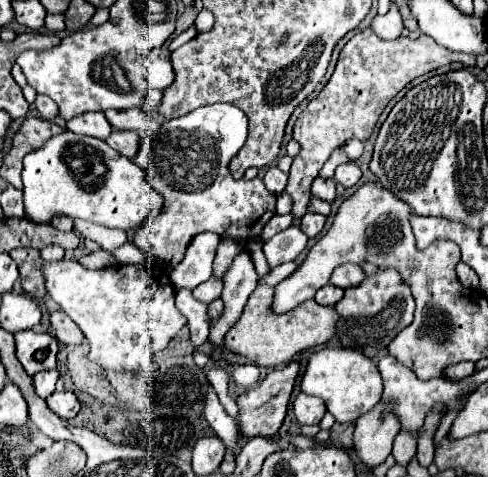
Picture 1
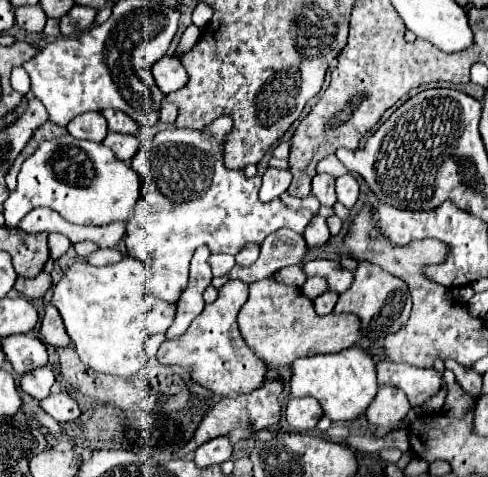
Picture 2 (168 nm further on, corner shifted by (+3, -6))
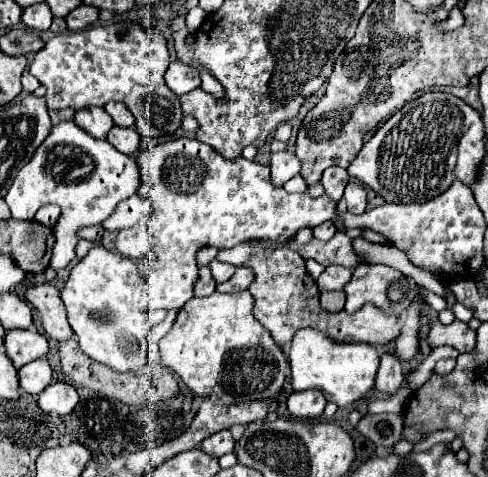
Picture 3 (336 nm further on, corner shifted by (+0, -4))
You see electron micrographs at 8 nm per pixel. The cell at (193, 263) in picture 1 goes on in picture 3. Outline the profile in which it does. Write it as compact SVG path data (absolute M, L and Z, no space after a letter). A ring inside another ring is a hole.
M205 246L205 248L201 248L199 252L197 252L197 264L199 266L207 266L215 256L217 256L217 248L211 248L211 246Z

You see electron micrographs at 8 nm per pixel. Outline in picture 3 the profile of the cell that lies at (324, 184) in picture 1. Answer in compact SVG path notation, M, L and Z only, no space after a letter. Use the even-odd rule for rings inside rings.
M331 166L331 168L327 168L327 170L323 172L321 184L323 184L325 194L327 194L331 200L339 202L339 200L343 198L343 190L345 190L347 180L349 180L347 170L343 170L343 168L339 168L339 166Z

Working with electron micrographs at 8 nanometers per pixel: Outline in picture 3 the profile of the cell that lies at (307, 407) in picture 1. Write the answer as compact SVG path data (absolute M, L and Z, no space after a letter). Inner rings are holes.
M303 390L303 392L293 392L287 398L287 410L295 420L313 420L319 418L325 408L327 400L319 390Z

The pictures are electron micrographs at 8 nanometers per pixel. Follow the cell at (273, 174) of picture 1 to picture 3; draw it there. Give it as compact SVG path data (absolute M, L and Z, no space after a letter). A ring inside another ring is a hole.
M285 150L271 154L271 182L275 186L283 186L287 180L297 176L301 170L301 162L297 160L295 152Z

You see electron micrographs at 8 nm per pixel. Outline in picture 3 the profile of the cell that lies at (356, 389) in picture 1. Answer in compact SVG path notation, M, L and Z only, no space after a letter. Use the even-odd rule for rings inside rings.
M303 328L299 330L289 348L287 348L289 364L291 364L291 386L293 390L319 390L327 398L327 402L337 404L339 408L347 408L353 402L361 400L375 382L379 352L369 344L337 344L323 336L317 330Z

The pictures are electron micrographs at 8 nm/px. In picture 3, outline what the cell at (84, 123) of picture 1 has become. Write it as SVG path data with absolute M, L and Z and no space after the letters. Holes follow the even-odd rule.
M83 108L75 114L75 124L95 138L105 138L113 128L111 116L103 108Z

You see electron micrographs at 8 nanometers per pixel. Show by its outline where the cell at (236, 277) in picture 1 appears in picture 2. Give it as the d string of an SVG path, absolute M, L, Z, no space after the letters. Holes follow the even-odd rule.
M240 280L224 284L218 298L212 304L204 306L204 310L192 320L192 324L180 338L172 338L160 344L156 354L158 362L164 366L186 368L196 384L208 388L218 396L238 396L260 388L266 380L270 366L250 350L238 330L236 316L246 300L248 284Z

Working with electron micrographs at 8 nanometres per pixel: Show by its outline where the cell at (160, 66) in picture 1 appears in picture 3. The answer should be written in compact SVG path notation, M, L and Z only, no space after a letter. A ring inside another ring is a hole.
M175 60L175 62L169 64L169 68L167 68L167 72L165 72L165 82L167 82L167 86L169 86L177 96L187 94L187 92L195 90L195 88L201 84L199 74L193 76L193 68L187 66L187 64L183 66L179 60Z

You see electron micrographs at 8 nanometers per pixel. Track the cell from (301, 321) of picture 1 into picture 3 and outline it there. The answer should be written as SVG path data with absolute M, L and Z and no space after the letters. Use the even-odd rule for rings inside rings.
M287 248L275 250L271 256L251 256L245 266L255 270L255 280L249 286L249 292L255 298L253 316L271 332L275 344L281 350L291 344L291 336L301 328L315 328L317 332L327 334L331 340L337 342L363 342L371 346L383 346L397 338L401 326L399 316L387 316L377 306L365 304L355 314L341 312L327 312L319 306L319 290L315 280L305 270L305 260Z

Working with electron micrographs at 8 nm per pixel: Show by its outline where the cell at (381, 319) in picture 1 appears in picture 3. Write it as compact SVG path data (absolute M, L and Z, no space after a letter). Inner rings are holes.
M359 264L359 268L353 270L353 278L345 286L345 294L347 294L347 304L345 304L347 312L357 312L363 304L371 302L377 308L383 308L383 312L399 316L407 310L407 306L413 302L417 292L415 292L415 280L401 274L399 270L395 270L391 266L385 266L385 264Z

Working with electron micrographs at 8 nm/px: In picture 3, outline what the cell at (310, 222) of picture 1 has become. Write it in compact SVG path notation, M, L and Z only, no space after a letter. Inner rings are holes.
M327 220L327 222L323 222L323 224L319 224L319 226L315 226L315 228L313 228L315 238L317 238L317 240L323 240L323 242L331 240L335 232L337 232L337 228L335 228L335 224L333 224L331 220Z

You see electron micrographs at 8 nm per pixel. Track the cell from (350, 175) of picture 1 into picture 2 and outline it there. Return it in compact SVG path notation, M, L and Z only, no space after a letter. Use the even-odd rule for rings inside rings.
M352 174L340 176L336 178L336 194L338 194L338 202L344 204L346 208L352 208L358 200L358 182Z

